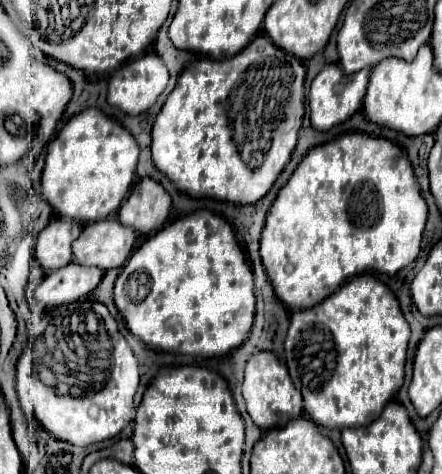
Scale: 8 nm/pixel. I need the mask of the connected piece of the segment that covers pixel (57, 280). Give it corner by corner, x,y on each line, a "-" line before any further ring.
72,261
70,265
54,269
54,273
48,273
44,277
44,281
36,287
36,299
46,307
86,299
100,283
102,275
102,269
84,267

